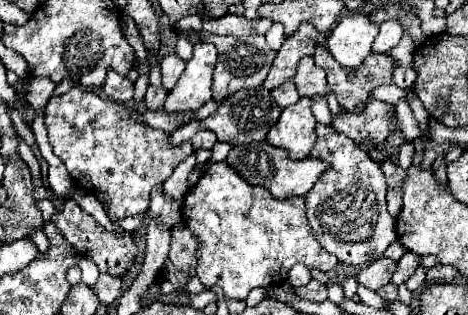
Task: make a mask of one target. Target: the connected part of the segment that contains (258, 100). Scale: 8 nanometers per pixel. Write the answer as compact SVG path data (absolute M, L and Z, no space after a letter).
M259 87L259 89L243 89L243 91L237 91L233 93L231 97L227 97L215 115L207 117L205 121L192 121L189 124L184 125L177 131L170 134L170 142L172 145L178 145L185 140L191 139L197 131L201 129L209 129L217 135L219 141L225 141L225 143L231 143L231 145L239 145L239 143L249 143L249 141L263 141L267 131L275 125L275 121L279 119L279 113L281 113L281 107L275 103L275 99L271 97L271 91L265 89L265 87Z

